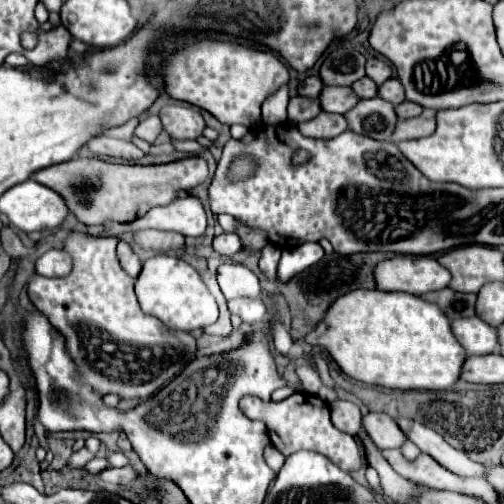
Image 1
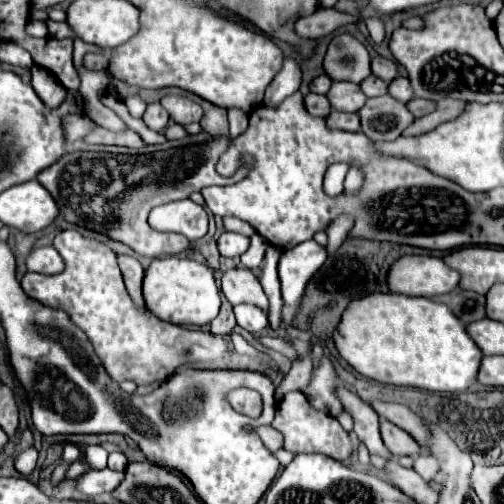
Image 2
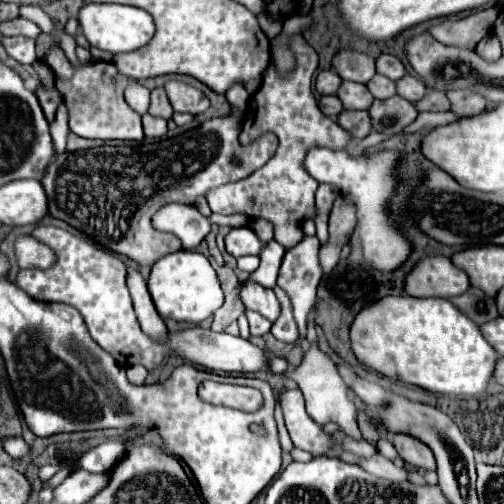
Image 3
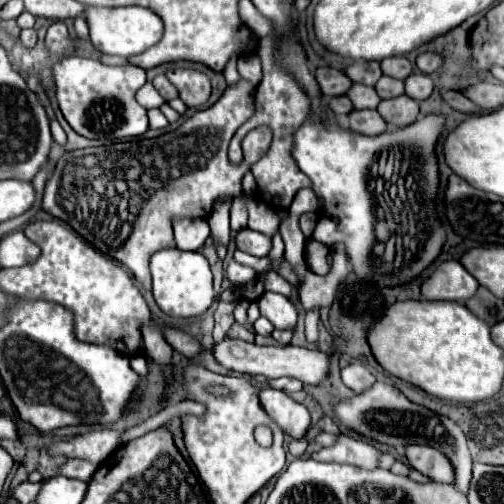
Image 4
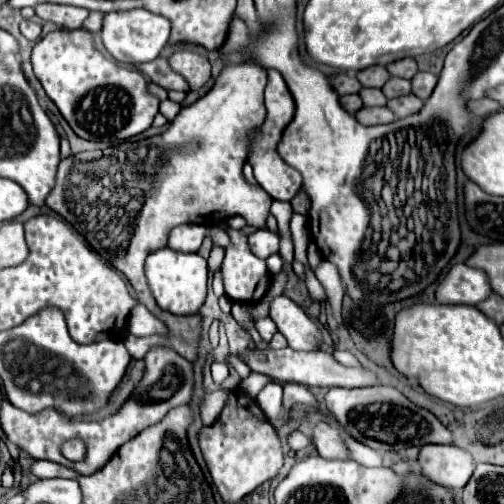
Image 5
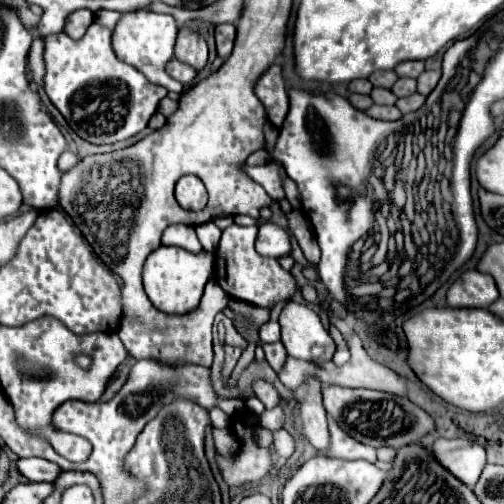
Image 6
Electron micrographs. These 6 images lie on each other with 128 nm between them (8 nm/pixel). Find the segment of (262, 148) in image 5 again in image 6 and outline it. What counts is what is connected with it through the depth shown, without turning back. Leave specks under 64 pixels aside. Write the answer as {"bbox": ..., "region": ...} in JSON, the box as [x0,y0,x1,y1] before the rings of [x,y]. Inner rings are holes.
{"bbox":[244,64,288,202],"region":[[[278,64],[270,66],[266,74],[256,82],[256,96],[268,112],[268,120],[274,128],[280,128],[288,114],[288,92],[282,78],[282,68]],[[266,162],[262,166],[252,166],[252,168],[244,168],[246,174],[258,182],[272,200],[280,202],[284,200],[284,186],[282,186],[282,176],[280,176],[280,166],[276,162]]]}

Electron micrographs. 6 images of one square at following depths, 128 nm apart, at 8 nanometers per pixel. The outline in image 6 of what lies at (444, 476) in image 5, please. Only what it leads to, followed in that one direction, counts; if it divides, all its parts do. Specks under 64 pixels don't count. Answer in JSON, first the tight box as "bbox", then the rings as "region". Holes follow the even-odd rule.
{"bbox":[430,438,486,488],"region":[[[436,438],[430,450],[436,454],[436,460],[440,460],[440,466],[470,488],[476,484],[486,464],[486,450],[472,440]]]}

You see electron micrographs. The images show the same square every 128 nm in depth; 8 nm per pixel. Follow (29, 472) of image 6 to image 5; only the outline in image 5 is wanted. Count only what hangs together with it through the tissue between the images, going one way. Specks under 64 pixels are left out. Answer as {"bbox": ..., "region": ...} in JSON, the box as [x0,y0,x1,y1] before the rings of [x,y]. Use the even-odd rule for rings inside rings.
{"bbox":[32,460,80,478],"region":[[[36,460],[32,464],[32,474],[36,478],[76,478],[76,476],[80,476],[80,472],[76,472],[74,468],[60,466],[60,464],[48,462],[48,460]]]}

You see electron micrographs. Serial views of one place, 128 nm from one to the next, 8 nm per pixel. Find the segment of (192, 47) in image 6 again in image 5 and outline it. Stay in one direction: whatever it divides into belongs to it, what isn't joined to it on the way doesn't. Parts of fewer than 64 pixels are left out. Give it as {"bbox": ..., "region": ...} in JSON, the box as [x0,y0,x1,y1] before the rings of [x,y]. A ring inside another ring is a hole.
{"bbox":[168,50,210,90],"region":[[[176,50],[168,62],[172,64],[172,70],[184,76],[190,90],[200,90],[210,80],[210,62],[194,52],[188,50]]]}

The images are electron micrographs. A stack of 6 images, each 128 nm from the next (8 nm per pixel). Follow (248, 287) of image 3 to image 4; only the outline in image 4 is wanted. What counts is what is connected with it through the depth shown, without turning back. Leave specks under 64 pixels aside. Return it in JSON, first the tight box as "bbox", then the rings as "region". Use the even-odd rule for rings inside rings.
{"bbox":[256,292,298,330],"region":[[[264,292],[256,302],[258,302],[260,314],[264,318],[268,318],[274,324],[274,328],[286,330],[286,328],[294,328],[296,326],[296,316],[298,316],[296,308],[282,294]]]}

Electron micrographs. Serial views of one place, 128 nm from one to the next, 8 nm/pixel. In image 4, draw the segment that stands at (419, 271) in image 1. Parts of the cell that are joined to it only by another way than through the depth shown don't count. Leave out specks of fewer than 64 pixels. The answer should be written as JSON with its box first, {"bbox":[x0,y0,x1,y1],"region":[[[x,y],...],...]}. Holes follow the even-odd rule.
{"bbox":[422,260,478,302],"region":[[[446,260],[422,280],[422,296],[426,300],[454,300],[466,302],[478,290],[478,282],[468,274],[458,260]]]}

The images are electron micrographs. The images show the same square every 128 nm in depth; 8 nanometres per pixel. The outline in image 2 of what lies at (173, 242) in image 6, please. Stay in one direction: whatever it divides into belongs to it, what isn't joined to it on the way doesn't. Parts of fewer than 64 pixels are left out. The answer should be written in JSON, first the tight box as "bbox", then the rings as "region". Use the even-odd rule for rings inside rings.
{"bbox":[148,198,208,240],"region":[[[186,198],[154,208],[148,216],[148,224],[160,232],[178,232],[188,240],[198,240],[208,230],[208,216],[202,206]]]}

